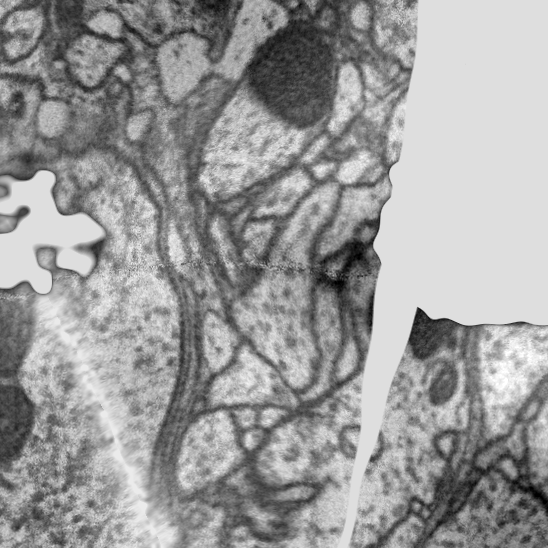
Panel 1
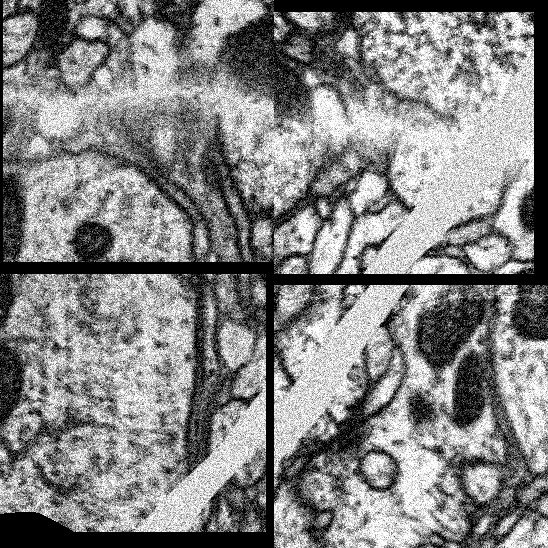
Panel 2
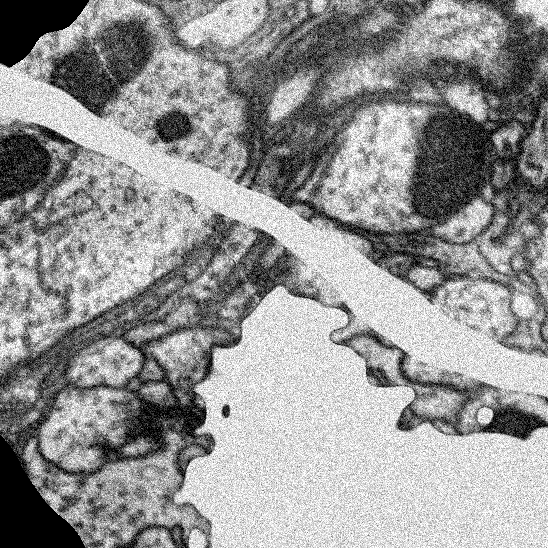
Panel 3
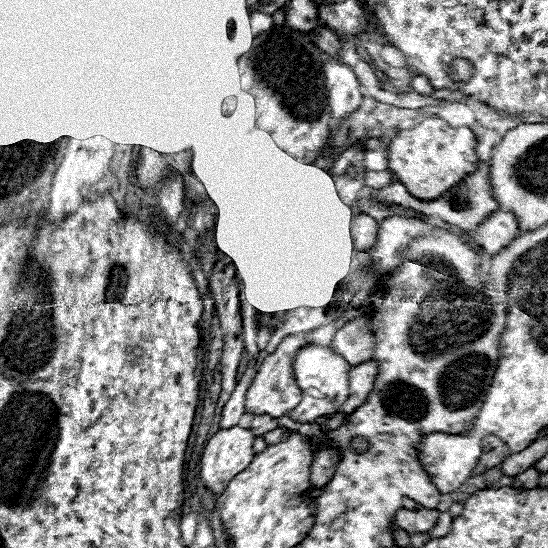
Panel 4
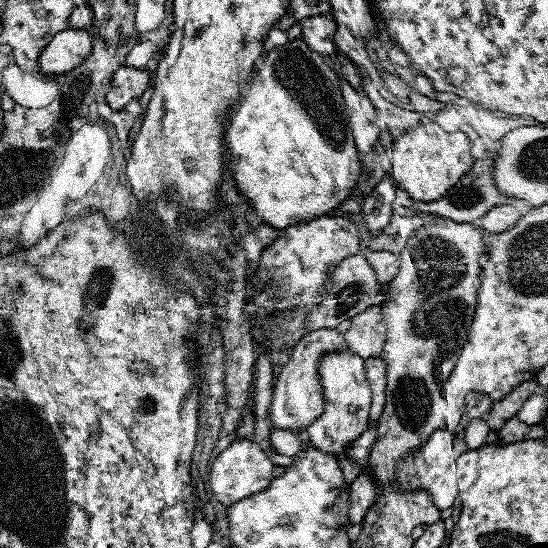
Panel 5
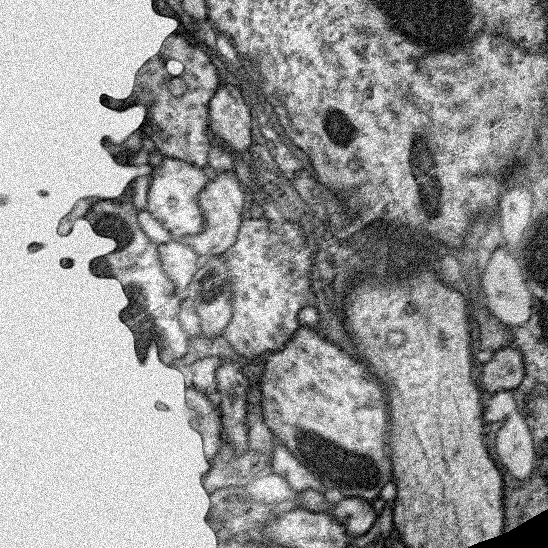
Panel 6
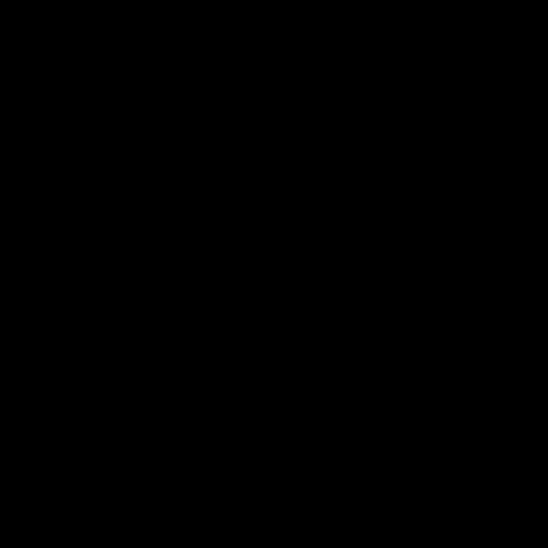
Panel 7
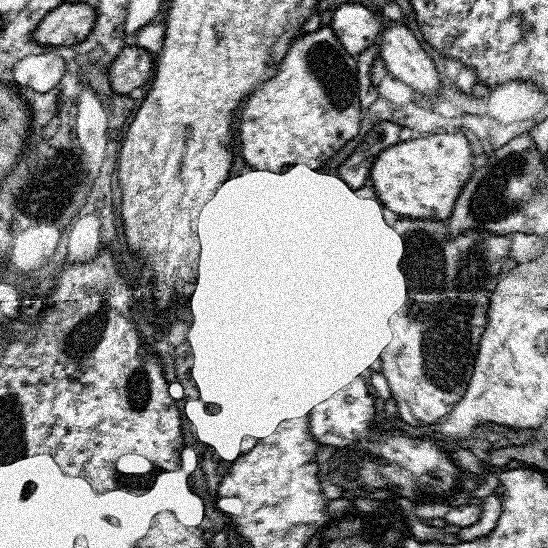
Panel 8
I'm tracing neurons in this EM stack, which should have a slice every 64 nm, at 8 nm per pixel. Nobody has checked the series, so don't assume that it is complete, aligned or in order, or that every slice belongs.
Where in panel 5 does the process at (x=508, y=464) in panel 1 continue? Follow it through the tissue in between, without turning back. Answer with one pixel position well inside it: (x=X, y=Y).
(x=514, y=430)

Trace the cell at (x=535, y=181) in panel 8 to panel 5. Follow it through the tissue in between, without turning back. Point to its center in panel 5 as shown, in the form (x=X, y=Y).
(x=470, y=200)

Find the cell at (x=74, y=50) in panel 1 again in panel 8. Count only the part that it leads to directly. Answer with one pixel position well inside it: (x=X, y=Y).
(x=133, y=69)

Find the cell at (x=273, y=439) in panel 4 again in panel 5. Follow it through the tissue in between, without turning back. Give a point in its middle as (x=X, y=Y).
(x=264, y=376)

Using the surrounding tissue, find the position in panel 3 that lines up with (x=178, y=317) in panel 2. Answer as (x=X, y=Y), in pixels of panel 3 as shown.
(x=172, y=252)

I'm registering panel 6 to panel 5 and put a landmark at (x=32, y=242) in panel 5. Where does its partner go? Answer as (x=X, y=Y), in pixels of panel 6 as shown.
(x=507, y=199)

